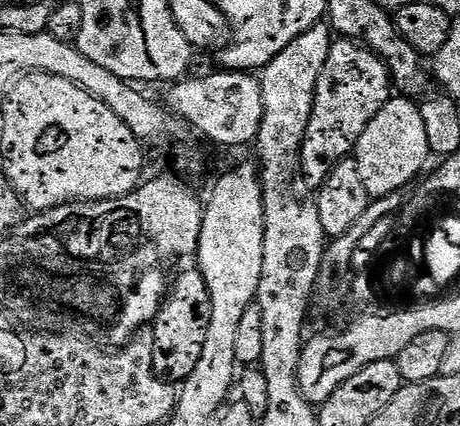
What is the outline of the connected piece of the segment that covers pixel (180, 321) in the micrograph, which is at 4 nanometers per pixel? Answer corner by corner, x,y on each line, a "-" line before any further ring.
190,268
185,270
177,279
172,279
171,289
161,303
161,310
151,323
153,331
153,367
164,382
170,384
184,383
185,379
195,372
195,364
199,364
199,356
203,356
203,343
207,340
207,328
211,325
211,292
207,290
207,280
200,270

